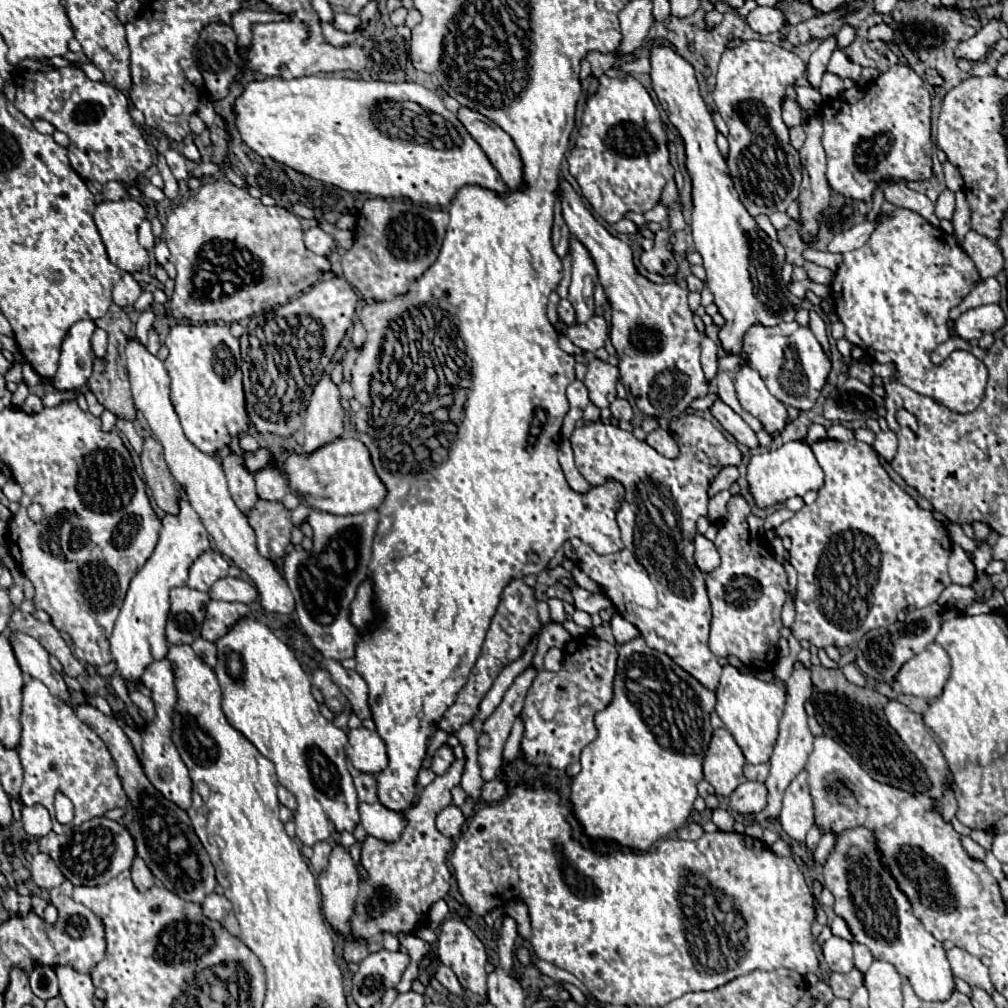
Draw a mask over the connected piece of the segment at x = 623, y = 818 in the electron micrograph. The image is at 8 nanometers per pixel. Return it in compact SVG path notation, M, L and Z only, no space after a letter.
M636 637L636 639L620 645L618 671L616 671L616 681L614 681L614 699L604 711L596 713L598 737L582 749L582 755L580 755L582 771L572 779L572 803L574 803L574 809L576 809L576 817L582 823L586 835L590 835L592 839L604 839L604 841L614 839L624 847L634 847L634 849L640 849L640 851L648 851L656 843L656 839L668 835L670 831L677 831L686 824L690 813L692 813L694 799L698 797L696 785L704 779L702 763L704 763L712 733L714 733L714 729L710 725L710 713L714 711L714 705L716 705L716 693L714 691L706 689L698 679L694 679L690 673L686 673L682 667L678 667L666 653L650 649L642 637Z

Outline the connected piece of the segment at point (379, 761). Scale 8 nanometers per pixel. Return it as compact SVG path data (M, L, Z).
M366 727L350 729L348 743L346 743L346 755L350 763L362 773L376 775L388 765L384 741L380 739L376 731L370 731Z

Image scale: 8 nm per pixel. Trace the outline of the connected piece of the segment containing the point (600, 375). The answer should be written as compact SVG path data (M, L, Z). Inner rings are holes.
M592 359L588 363L588 373L584 379L584 385L590 391L590 401L596 407L608 407L610 399L616 395L616 383L618 383L618 367L610 365L602 359Z

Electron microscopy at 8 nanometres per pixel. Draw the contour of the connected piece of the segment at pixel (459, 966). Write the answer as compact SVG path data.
M458 919L442 921L436 951L438 951L438 961L456 973L470 1003L486 1001L486 963L488 963L486 949L482 945L482 941L472 933L472 929L464 921L458 921Z

